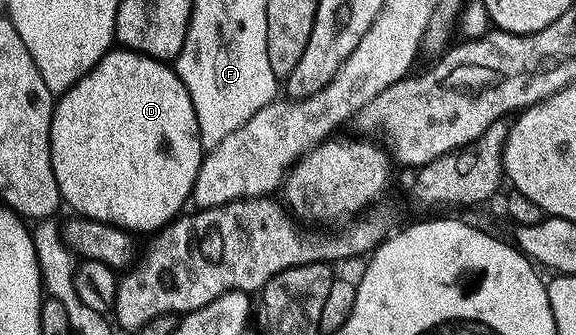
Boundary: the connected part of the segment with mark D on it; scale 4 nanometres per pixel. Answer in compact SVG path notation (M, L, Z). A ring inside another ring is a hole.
M126 49L108 51L101 57L101 61L97 61L97 65L93 65L93 69L86 71L74 85L58 96L55 112L51 118L51 164L53 173L57 177L60 200L66 206L68 203L75 210L72 212L76 216L111 223L114 227L121 227L124 231L132 233L158 232L186 208L183 206L191 199L191 190L197 181L197 173L204 154L205 149L201 145L201 137L197 129L197 113L193 113L193 101L189 101L189 93L180 81L174 66L168 65L161 59L150 59L148 55L142 55L136 51Z

